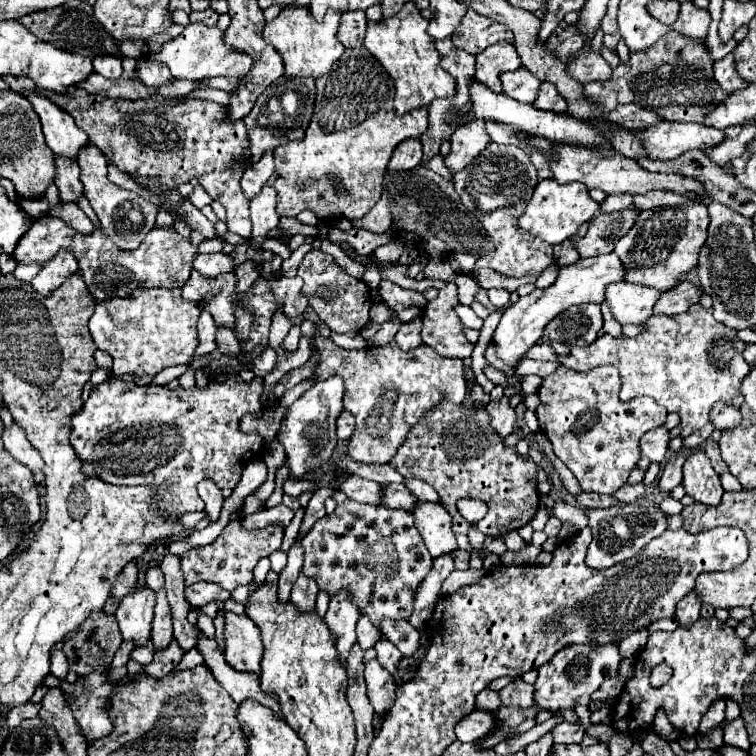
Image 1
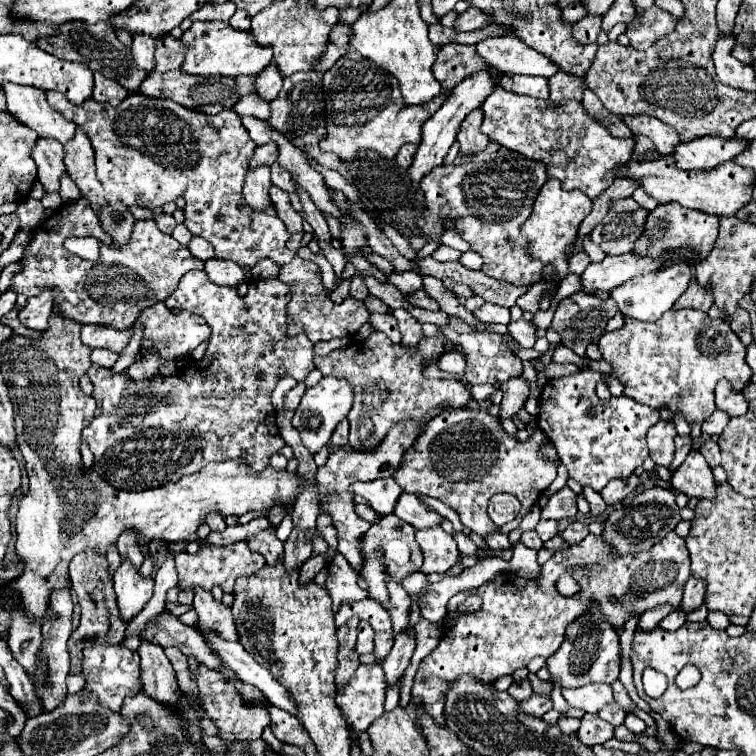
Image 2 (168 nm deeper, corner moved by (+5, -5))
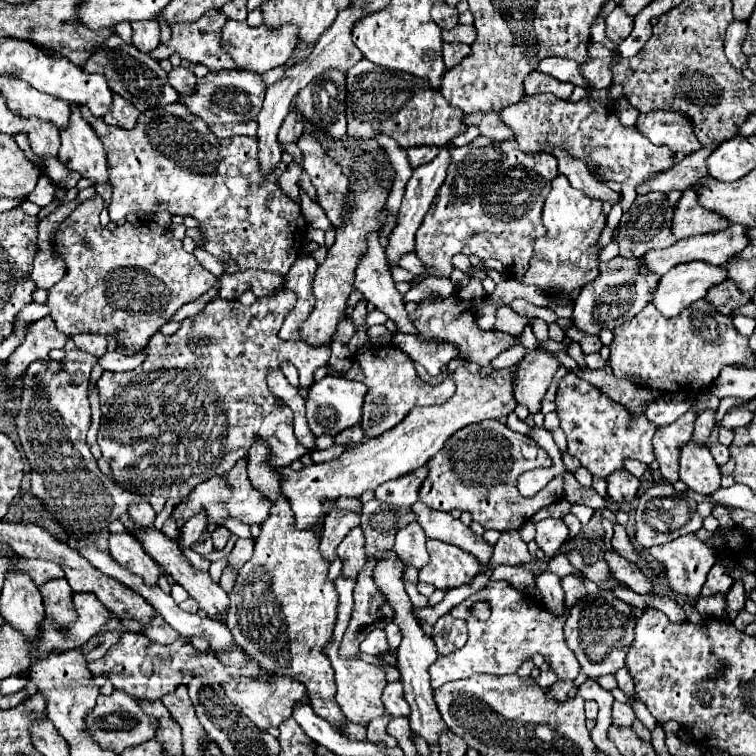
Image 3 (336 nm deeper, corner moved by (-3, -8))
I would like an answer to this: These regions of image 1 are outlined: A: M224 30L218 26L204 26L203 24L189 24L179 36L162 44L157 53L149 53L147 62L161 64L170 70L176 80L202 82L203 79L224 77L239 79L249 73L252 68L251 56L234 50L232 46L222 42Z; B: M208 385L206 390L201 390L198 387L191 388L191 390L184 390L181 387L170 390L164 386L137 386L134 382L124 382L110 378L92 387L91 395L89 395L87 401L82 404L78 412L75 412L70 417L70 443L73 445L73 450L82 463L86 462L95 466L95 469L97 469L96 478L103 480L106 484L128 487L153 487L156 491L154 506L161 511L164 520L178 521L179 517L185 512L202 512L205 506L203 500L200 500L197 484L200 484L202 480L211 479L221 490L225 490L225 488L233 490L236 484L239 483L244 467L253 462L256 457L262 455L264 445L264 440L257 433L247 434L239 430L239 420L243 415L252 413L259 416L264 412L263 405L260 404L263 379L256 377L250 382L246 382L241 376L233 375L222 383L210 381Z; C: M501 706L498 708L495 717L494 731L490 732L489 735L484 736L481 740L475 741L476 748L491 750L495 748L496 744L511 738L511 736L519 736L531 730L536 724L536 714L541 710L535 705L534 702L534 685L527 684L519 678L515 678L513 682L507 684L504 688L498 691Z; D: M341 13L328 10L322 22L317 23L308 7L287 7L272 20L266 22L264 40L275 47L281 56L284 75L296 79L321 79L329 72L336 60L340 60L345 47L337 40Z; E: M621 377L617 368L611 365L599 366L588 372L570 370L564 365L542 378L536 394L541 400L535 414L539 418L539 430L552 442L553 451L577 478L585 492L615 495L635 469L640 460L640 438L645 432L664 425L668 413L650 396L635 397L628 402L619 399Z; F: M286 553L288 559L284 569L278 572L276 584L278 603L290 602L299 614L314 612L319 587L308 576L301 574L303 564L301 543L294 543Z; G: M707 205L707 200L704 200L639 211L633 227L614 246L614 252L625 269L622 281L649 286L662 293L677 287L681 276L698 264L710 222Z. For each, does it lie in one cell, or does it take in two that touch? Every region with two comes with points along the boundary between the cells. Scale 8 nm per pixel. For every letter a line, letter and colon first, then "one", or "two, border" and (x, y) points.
A: one
B: one
C: two, border (502, 705), (524, 708), (534, 705)
D: one
E: one
F: two, border (301, 574), (292, 584), (289, 592), (289, 601)
G: one

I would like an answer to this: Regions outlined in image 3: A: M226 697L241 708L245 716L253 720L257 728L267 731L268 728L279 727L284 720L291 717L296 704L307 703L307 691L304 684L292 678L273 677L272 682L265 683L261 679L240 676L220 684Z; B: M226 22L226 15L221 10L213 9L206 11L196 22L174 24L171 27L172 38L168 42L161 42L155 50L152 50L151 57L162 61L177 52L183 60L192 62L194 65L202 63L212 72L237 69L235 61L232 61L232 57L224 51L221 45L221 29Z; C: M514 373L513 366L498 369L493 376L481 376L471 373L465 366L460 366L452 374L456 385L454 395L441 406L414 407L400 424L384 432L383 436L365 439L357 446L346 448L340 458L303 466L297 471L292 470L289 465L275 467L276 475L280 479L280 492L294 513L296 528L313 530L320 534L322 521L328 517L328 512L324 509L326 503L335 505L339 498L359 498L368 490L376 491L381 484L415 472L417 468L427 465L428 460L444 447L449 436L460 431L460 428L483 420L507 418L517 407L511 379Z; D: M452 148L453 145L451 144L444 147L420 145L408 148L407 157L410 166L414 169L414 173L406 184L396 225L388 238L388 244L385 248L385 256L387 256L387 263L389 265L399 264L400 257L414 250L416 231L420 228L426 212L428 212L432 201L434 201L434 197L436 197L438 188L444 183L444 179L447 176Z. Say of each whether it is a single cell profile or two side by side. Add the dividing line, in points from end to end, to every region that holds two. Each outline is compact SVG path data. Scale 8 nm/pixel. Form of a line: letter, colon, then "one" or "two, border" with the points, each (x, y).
A: one
B: one
C: one
D: two, border (439, 147), (437, 154), (430, 161), (414, 169)

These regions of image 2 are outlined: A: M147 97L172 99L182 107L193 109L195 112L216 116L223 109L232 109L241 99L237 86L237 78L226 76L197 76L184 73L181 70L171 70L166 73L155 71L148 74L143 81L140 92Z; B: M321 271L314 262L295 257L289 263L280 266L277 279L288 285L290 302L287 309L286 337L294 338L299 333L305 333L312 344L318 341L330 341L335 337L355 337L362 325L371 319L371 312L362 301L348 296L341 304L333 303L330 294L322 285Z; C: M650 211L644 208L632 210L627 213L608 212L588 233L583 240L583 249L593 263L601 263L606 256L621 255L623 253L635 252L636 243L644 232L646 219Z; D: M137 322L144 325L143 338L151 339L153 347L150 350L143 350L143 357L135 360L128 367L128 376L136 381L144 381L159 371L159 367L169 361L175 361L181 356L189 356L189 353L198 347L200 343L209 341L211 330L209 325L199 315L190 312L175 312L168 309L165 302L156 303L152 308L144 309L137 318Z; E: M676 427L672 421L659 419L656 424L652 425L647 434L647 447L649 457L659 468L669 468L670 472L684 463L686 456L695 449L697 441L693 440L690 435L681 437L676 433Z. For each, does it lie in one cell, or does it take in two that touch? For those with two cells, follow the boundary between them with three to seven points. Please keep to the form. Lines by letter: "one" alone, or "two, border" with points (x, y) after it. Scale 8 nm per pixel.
A: one
B: one
C: two, border (591, 232), (590, 239), (600, 245), (606, 255)
D: one
E: two, border (677, 435), (674, 438), (674, 451), (670, 468)

